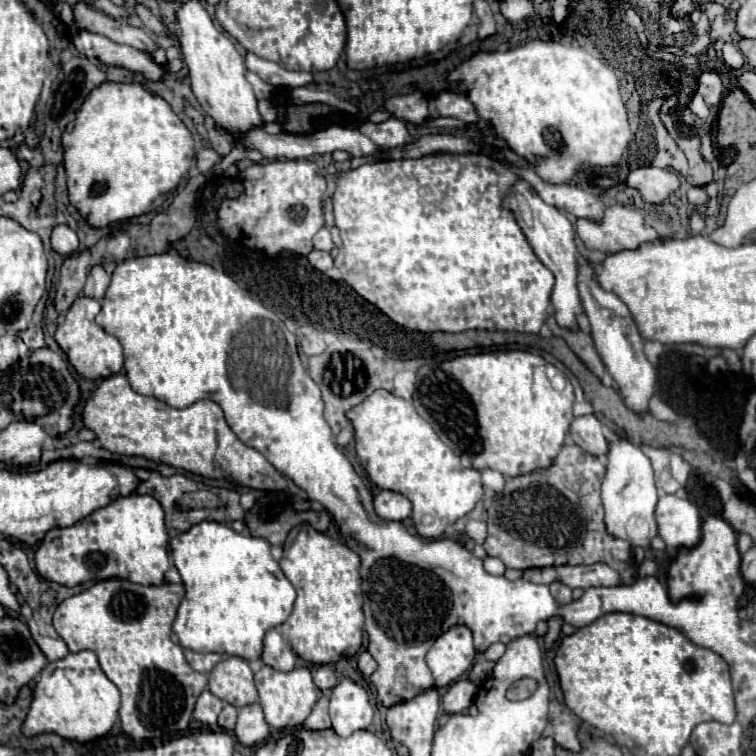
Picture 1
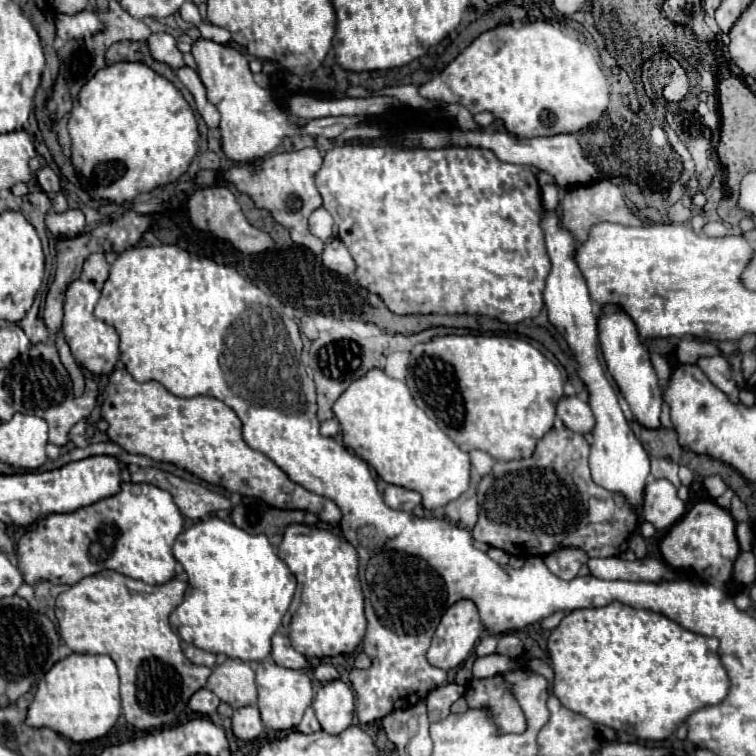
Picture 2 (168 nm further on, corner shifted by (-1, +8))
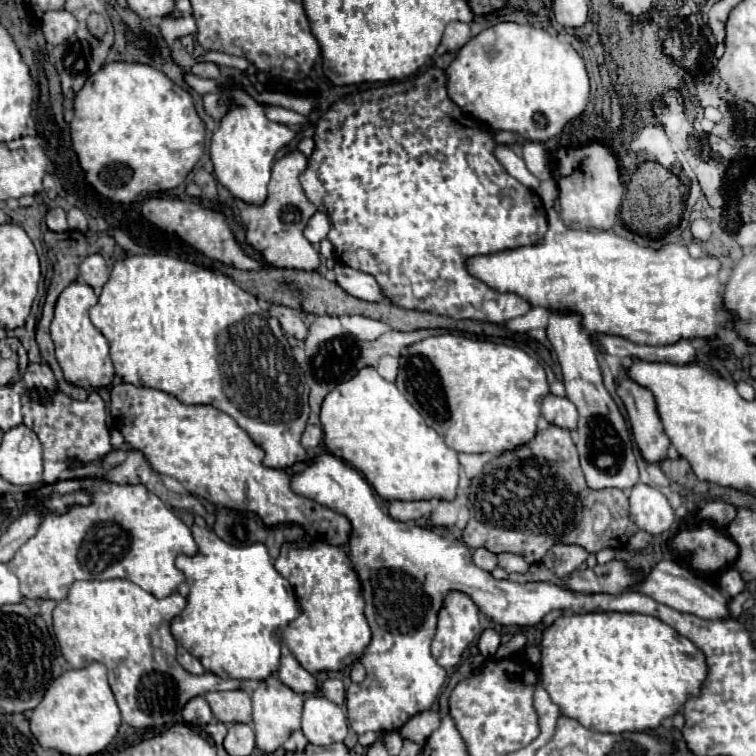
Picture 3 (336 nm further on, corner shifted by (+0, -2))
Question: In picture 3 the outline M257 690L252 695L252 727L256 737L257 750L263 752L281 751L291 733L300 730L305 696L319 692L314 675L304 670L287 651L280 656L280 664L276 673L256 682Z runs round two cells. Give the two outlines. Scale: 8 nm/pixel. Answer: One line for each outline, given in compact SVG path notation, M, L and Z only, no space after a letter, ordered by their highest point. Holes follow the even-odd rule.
M287 651L280 656L280 664L278 670L276 670L276 675L281 679L281 682L298 694L308 696L319 692L314 675L304 670L297 659Z
M273 673L269 677L256 682L257 690L252 695L252 727L256 737L257 750L263 752L281 751L291 733L300 730L305 696L291 690Z

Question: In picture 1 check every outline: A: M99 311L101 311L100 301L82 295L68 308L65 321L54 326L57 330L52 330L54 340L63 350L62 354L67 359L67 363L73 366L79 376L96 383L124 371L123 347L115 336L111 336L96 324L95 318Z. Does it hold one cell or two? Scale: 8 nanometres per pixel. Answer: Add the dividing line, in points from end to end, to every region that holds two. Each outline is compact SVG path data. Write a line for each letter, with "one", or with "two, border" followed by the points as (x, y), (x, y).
A: one

